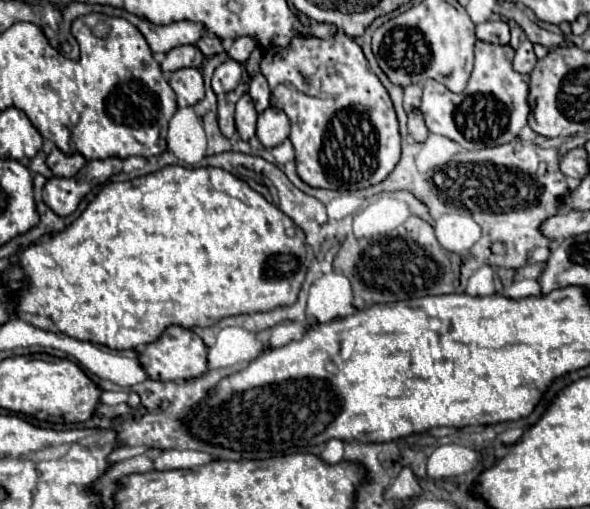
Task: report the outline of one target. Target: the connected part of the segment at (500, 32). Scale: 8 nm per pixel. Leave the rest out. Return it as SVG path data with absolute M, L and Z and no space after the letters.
M488 20L476 26L476 38L484 42L494 42L494 44L508 44L510 42L510 30L504 20Z

